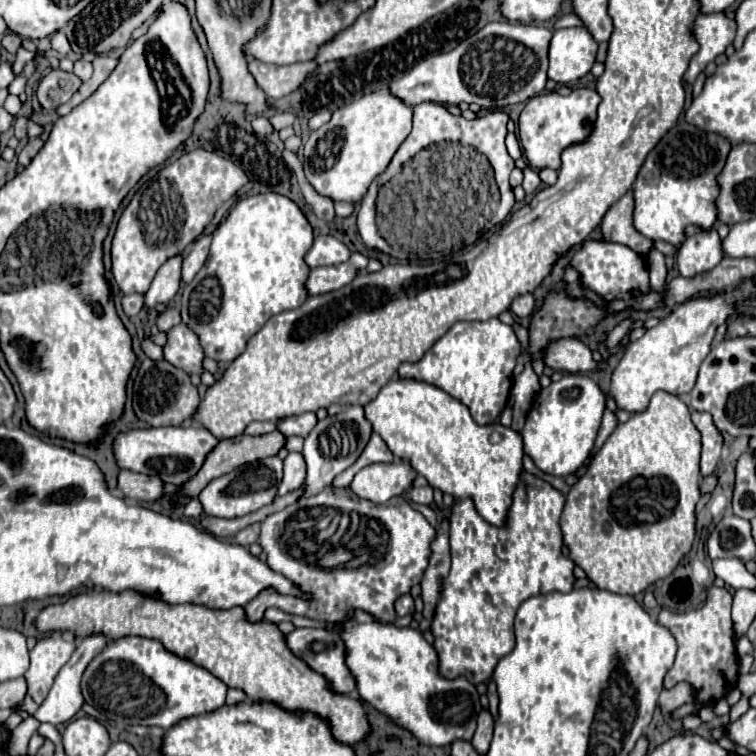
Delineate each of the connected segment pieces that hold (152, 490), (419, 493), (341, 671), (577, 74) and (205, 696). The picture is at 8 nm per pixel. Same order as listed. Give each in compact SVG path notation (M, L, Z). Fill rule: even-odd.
M121 470L117 488L131 500L141 500L141 502L155 502L163 498L163 480L159 476L147 476L139 472L129 472Z
M423 486L423 488L411 488L411 500L417 504L433 504L433 488Z
M297 628L287 634L287 644L297 658L323 674L335 692L355 692L355 678L345 664L345 642L337 632L325 628Z
M561 28L551 38L549 78L571 84L591 70L595 56L597 42L587 28Z
M125 636L117 642L109 642L103 648L103 652L91 660L81 680L81 688L85 702L91 704L101 714L105 714L109 720L119 724L161 726L163 730L171 728L181 718L199 716L221 708L225 704L225 694L227 694L227 686L221 680L217 680L209 670L167 652L159 640L137 638L137 636Z

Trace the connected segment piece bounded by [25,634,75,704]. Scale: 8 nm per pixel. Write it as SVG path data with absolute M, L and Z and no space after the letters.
M59 634L45 636L37 640L35 648L31 650L31 666L25 672L27 680L27 694L41 704L45 696L49 694L49 688L53 686L53 680L61 666L67 664L75 650L73 640L65 640Z

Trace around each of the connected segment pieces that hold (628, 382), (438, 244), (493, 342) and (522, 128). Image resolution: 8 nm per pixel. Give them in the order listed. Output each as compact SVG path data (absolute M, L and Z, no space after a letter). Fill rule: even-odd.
M747 280L745 284L739 284L735 290L727 294L683 302L669 316L665 316L655 328L649 328L645 336L631 342L611 374L609 392L617 404L617 410L645 412L651 396L657 390L675 396L691 392L691 388L695 386L699 366L709 352L715 328L727 322L729 316L733 316L733 304L737 300L749 298L753 294L755 294L755 284Z
M421 102L417 106L413 106L413 132L407 136L407 140L399 146L397 154L393 156L391 164L387 166L385 174L379 176L375 180L375 184L369 188L367 196L361 200L361 208L357 212L357 228L359 228L359 234L361 234L361 240L365 242L367 248L375 248L379 252L385 252L393 258L405 258L405 260L443 260L445 256L449 254L455 254L459 250L463 250L465 246L477 242L479 236L483 236L485 232L489 232L493 226L497 226L499 222L505 220L505 216L509 216L513 204L515 204L515 198L513 198L513 188L509 186L509 172L515 168L513 164L513 158L509 156L507 148L505 148L505 136L507 136L507 120L509 116L505 112L489 112L489 114L483 114L475 120L465 120L463 116L453 116L449 114L441 104L435 104L435 102ZM377 214L379 214L379 222L409 222L409 228L379 228L377 224Z
M499 318L487 322L457 322L419 362L401 364L397 374L399 378L413 378L445 390L469 408L477 424L491 424L507 404L519 352L519 340L513 328Z
M577 88L569 96L549 92L549 94L539 94L539 96L531 98L525 104L525 108L519 116L519 122L517 122L519 140L523 144L529 166L535 170L541 170L541 168L559 170L561 152L565 148L569 148L571 144L585 142L591 136L591 132L595 128L595 120L597 120L599 102L601 102L599 94L595 90L587 90L587 88Z

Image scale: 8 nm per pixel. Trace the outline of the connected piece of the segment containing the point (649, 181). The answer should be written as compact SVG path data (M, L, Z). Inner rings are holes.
M677 122L647 154L637 174L633 214L635 228L651 240L665 240L673 246L679 246L685 240L685 228L691 224L701 230L711 230L717 222L715 200L721 190L717 176L723 172L729 152L731 142L725 136L705 132L689 122Z

